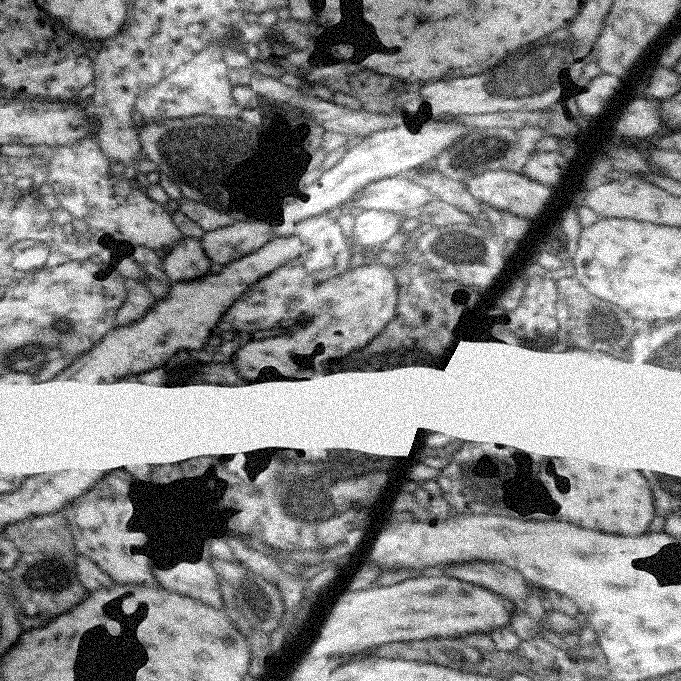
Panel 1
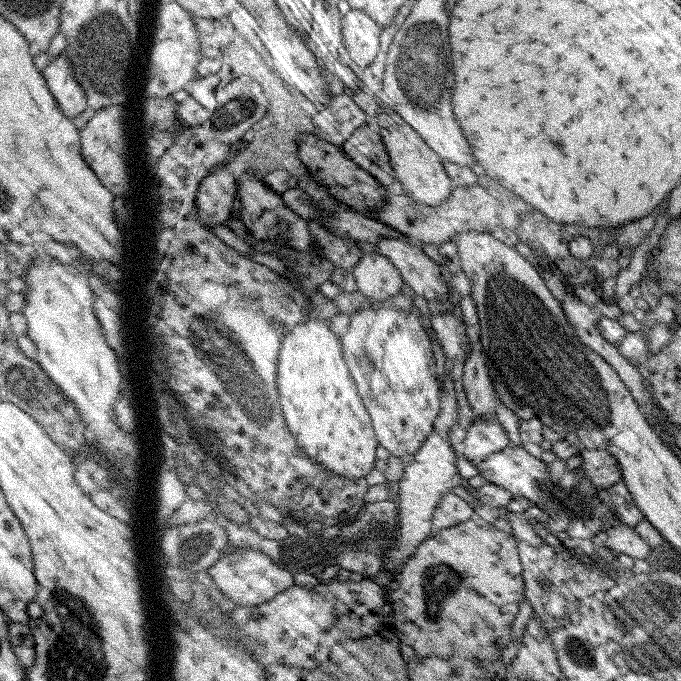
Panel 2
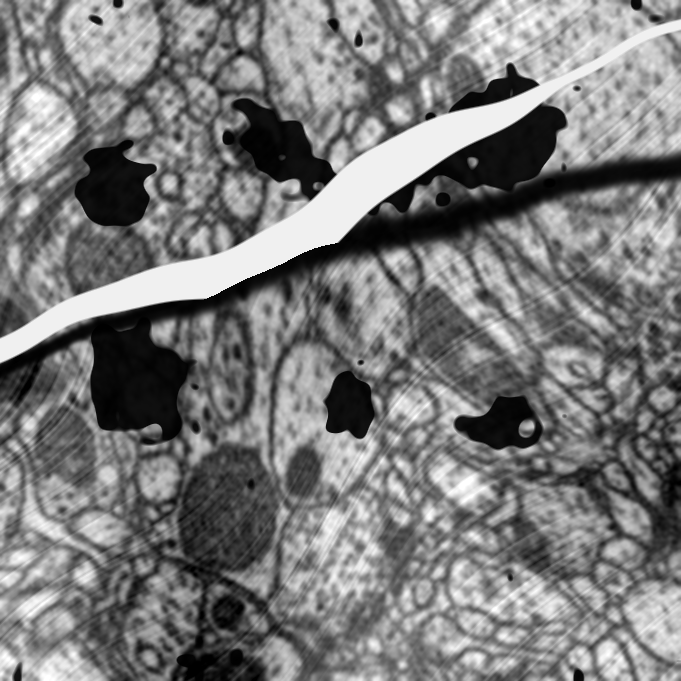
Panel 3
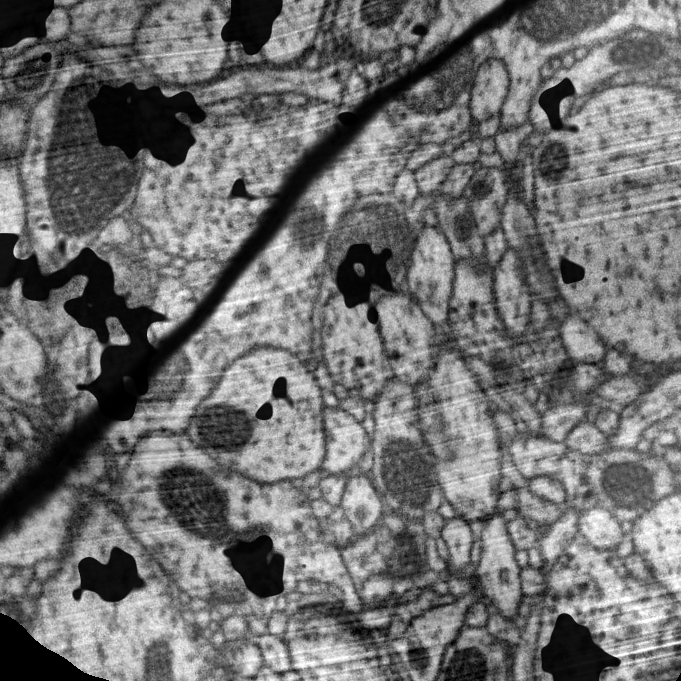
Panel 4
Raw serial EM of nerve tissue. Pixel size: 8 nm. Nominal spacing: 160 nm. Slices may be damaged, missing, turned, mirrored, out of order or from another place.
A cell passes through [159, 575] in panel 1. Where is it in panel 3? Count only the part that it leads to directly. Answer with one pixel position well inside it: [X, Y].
[231, 517]

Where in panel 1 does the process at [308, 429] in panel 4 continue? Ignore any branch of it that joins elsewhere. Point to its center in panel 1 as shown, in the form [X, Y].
[338, 314]

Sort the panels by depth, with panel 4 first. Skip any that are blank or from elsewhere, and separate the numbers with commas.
4, 3, 2, 1

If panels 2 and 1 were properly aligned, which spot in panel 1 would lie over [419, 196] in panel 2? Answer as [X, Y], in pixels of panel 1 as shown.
[426, 145]

